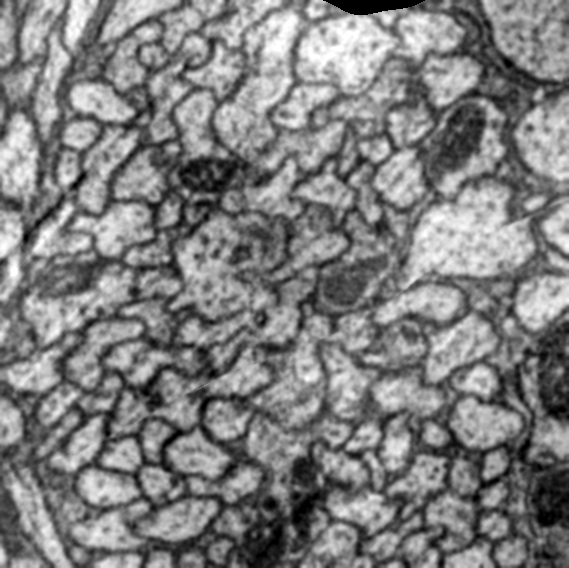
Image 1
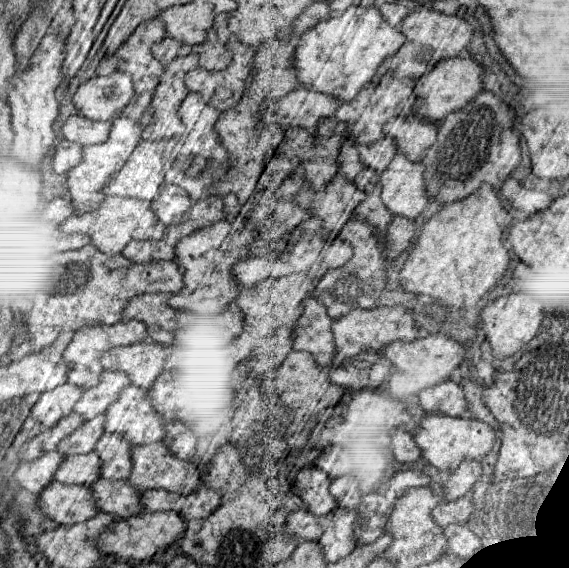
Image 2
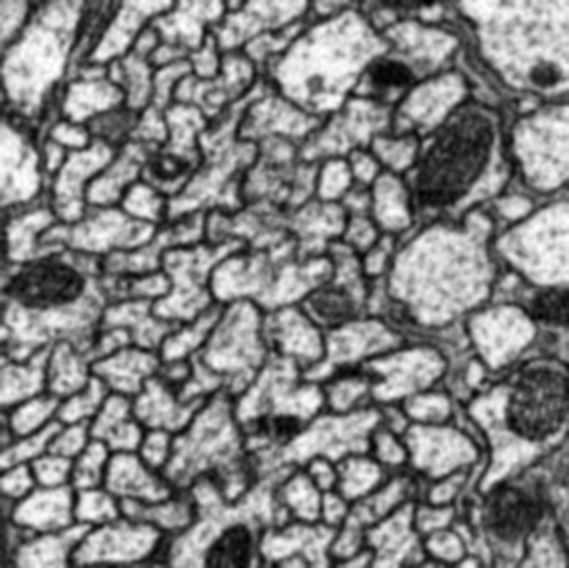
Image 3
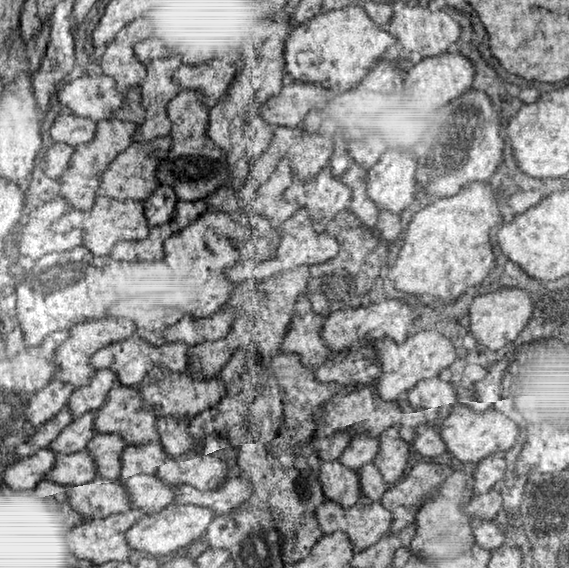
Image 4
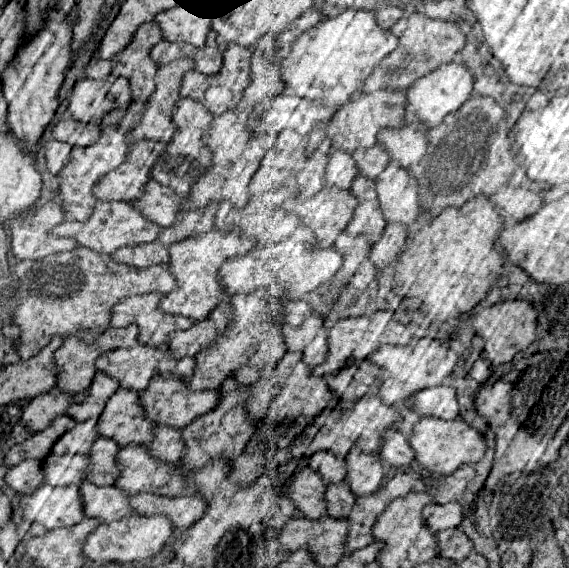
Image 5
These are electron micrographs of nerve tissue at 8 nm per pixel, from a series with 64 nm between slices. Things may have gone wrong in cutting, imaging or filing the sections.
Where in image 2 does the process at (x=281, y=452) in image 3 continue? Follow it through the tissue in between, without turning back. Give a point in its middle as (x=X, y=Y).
(x=365, y=412)

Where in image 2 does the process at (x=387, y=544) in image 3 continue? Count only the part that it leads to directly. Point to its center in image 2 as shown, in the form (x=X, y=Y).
(x=418, y=540)

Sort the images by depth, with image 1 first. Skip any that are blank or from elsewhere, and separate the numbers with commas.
1, 4, 2, 5, 3

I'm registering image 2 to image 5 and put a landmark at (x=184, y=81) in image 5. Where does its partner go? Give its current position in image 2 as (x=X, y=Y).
(x=184, y=81)

